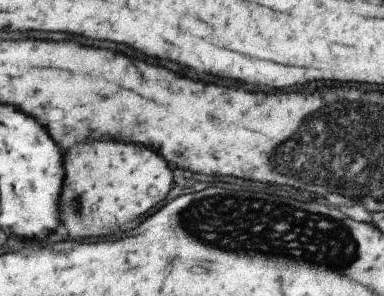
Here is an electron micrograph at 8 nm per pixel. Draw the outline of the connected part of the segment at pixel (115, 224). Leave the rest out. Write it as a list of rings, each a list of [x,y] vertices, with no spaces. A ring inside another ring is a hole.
[[[107,139],[75,145],[65,155],[65,181],[59,203],[61,223],[69,229],[71,237],[125,233],[139,227],[151,209],[163,205],[171,189],[171,169],[153,149]]]

